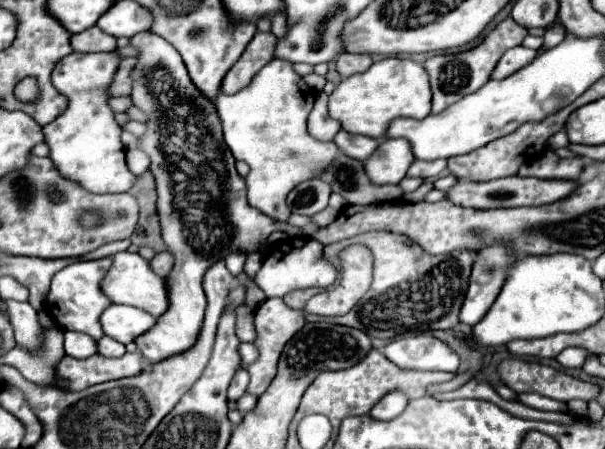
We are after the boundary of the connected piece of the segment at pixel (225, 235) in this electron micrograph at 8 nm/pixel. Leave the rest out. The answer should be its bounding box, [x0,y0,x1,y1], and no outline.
[131,30,303,362]

